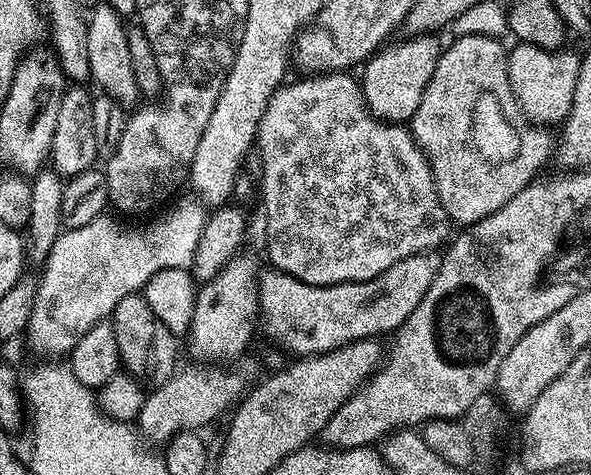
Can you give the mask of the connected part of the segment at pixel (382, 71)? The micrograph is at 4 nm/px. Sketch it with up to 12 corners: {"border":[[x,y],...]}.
{"border":[[436,34],[369,56],[359,82],[376,119],[402,125],[439,65]]}

